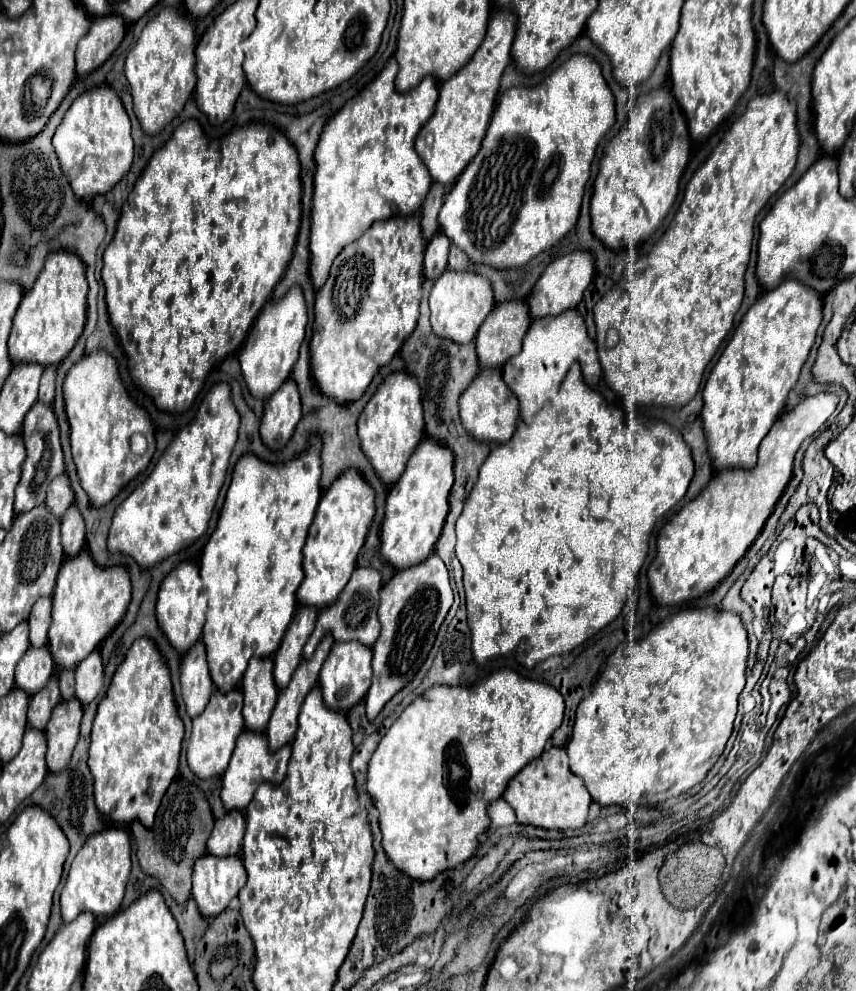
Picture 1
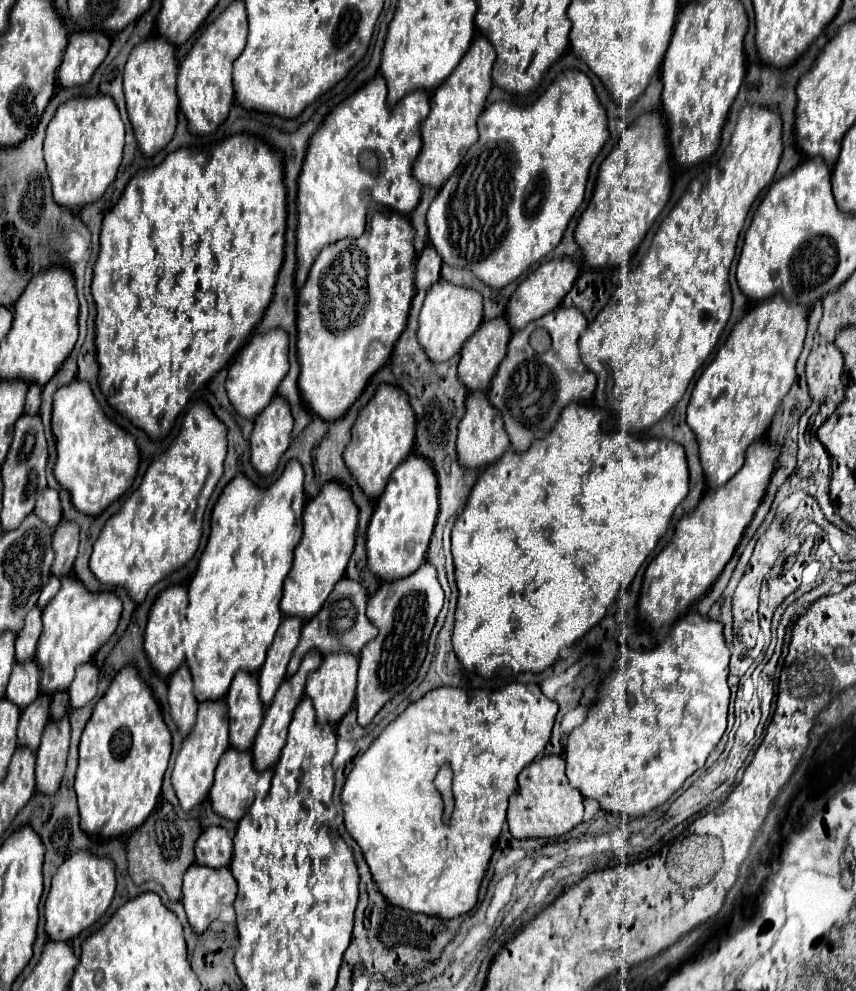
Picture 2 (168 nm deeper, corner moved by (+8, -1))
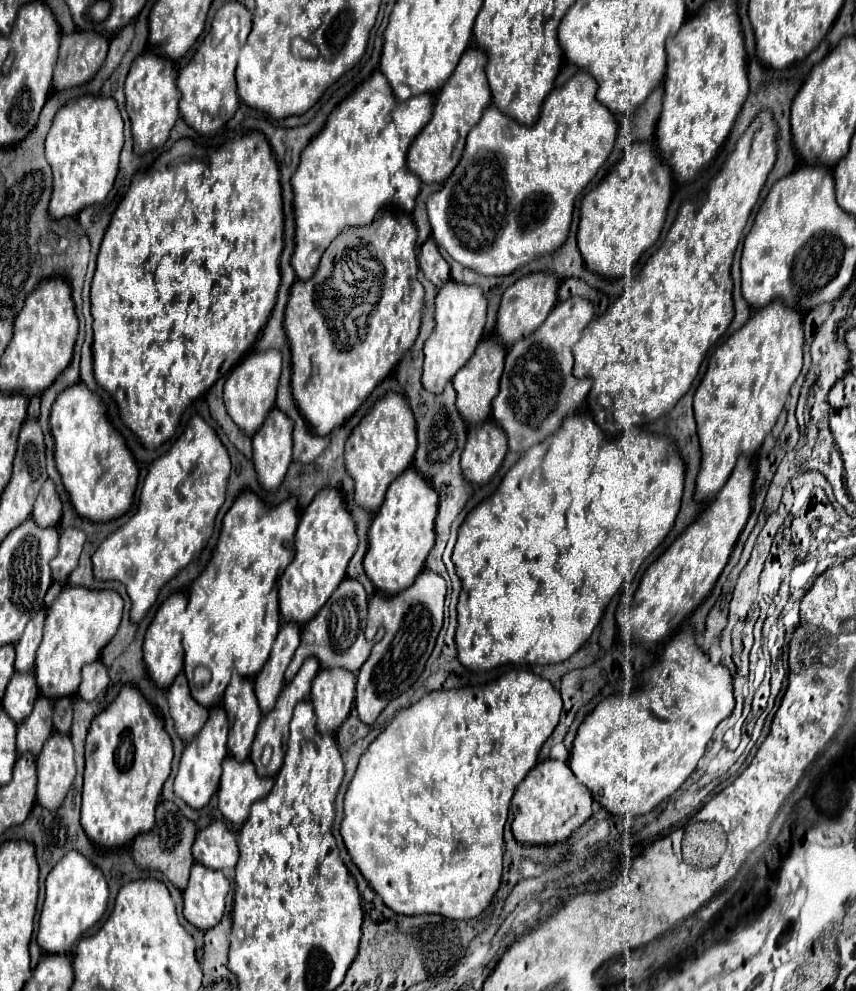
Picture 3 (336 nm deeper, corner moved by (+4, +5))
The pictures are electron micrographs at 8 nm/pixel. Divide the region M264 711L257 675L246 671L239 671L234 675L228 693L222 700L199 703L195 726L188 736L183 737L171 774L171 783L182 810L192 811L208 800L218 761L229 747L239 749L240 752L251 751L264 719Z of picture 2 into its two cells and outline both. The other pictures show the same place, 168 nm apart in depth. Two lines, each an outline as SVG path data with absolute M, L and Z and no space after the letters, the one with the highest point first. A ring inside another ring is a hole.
M239 671L234 675L224 699L229 719L230 747L249 752L265 711L260 701L257 675Z
M224 698L199 703L195 726L188 736L183 737L181 746L172 770L171 783L182 810L189 812L208 800L218 761L230 747L229 719Z

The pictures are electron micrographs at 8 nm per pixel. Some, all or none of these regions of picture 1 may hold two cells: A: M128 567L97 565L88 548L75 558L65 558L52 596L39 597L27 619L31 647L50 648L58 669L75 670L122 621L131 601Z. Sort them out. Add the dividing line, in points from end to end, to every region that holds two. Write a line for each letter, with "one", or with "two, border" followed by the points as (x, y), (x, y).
A: two, border (51, 596), (50, 621), (47, 645)

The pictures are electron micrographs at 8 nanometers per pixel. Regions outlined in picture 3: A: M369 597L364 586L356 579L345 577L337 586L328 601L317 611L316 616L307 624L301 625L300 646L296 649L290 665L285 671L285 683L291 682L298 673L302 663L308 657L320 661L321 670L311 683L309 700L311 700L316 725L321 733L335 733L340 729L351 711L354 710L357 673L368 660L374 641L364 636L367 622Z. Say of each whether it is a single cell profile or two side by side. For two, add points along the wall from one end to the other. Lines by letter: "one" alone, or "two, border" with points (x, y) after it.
A: two, border (321, 668), (340, 666), (349, 669), (355, 674)

